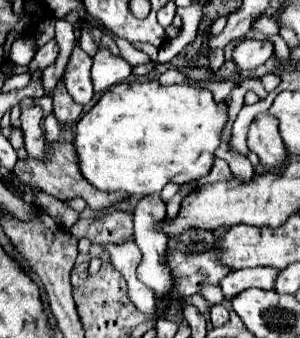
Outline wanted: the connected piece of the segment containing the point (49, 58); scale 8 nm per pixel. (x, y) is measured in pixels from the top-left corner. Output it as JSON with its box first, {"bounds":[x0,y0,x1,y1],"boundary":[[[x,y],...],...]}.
{"bounds":[28,38,58,72],"boundary":[[[52,38],[46,46],[38,48],[38,52],[36,52],[34,60],[28,64],[28,70],[30,70],[30,72],[34,72],[36,68],[46,68],[46,66],[54,64],[56,56],[58,56],[58,44],[56,44],[56,40]]]}

